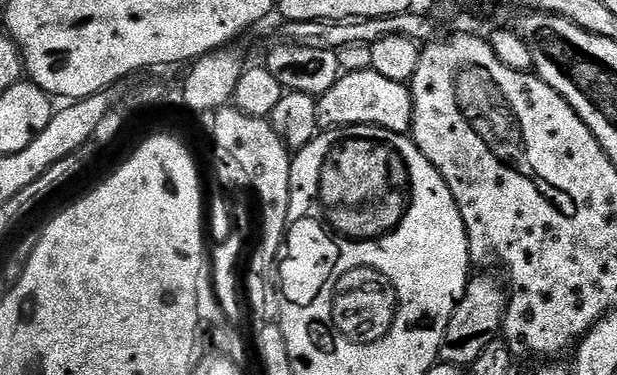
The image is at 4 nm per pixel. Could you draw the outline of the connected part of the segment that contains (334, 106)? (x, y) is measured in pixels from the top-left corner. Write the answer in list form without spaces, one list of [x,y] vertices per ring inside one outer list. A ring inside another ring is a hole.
[[[371,67],[365,70],[354,68],[351,73],[342,72],[331,91],[317,98],[317,123],[322,130],[341,129],[344,125],[374,125],[387,131],[408,134],[413,127],[413,95],[410,86],[403,81],[386,79]]]

